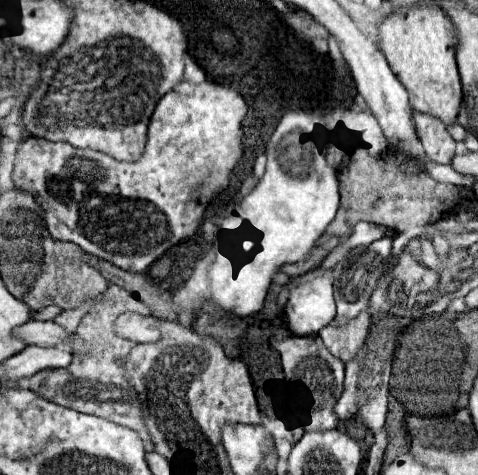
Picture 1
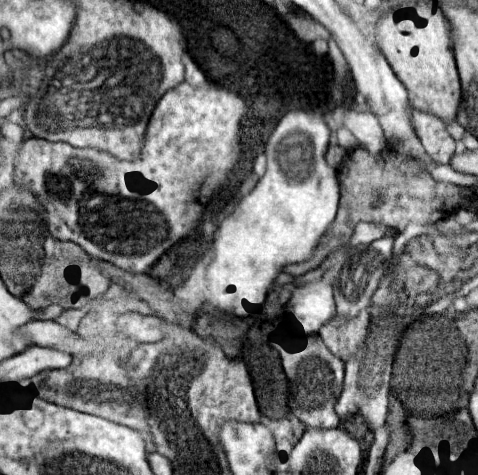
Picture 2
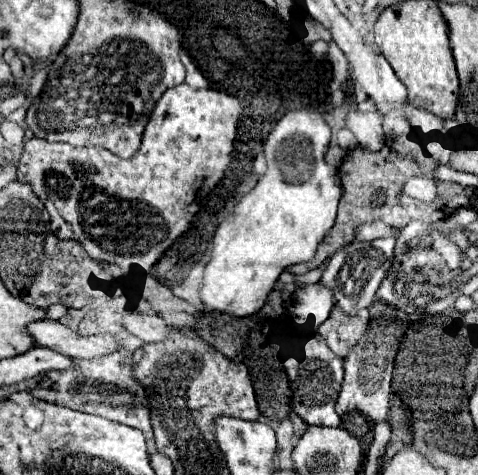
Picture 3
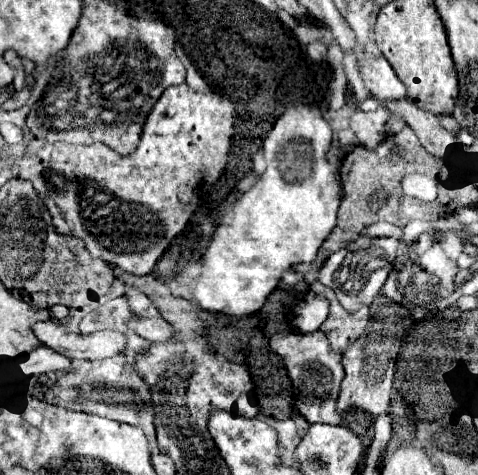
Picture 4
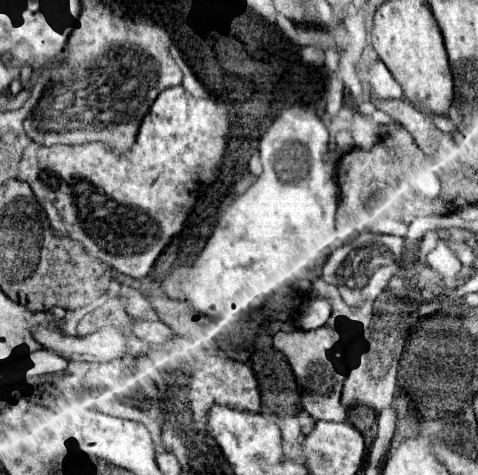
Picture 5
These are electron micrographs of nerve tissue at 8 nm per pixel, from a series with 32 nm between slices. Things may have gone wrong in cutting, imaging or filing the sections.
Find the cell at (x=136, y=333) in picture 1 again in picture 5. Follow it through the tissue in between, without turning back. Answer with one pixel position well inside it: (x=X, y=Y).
(x=153, y=332)

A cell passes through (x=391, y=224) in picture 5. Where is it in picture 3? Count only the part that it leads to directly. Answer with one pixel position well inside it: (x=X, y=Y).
(x=368, y=233)

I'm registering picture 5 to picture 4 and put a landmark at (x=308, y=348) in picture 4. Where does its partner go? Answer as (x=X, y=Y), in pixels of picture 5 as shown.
(x=311, y=346)

